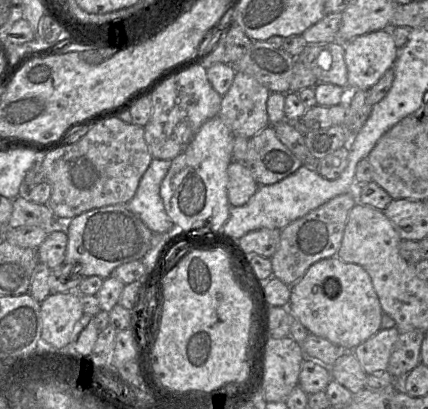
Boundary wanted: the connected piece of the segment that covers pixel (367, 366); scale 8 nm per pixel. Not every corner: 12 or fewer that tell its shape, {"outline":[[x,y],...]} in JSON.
{"outline":[[396,326],[353,350],[367,375],[387,369]]}

